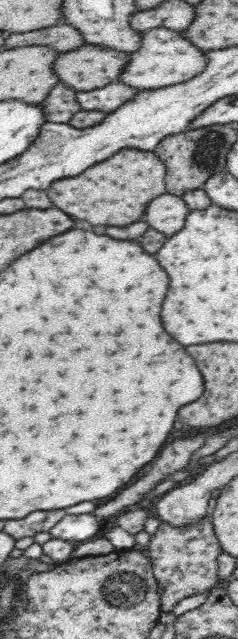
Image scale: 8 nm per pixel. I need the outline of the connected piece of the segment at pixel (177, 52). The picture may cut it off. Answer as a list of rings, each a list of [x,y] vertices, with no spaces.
[[[154,28],[141,32],[140,49],[129,53],[129,62],[120,74],[120,81],[137,91],[168,87],[191,80],[200,75],[208,65],[206,51],[196,47],[182,32],[173,29]]]

